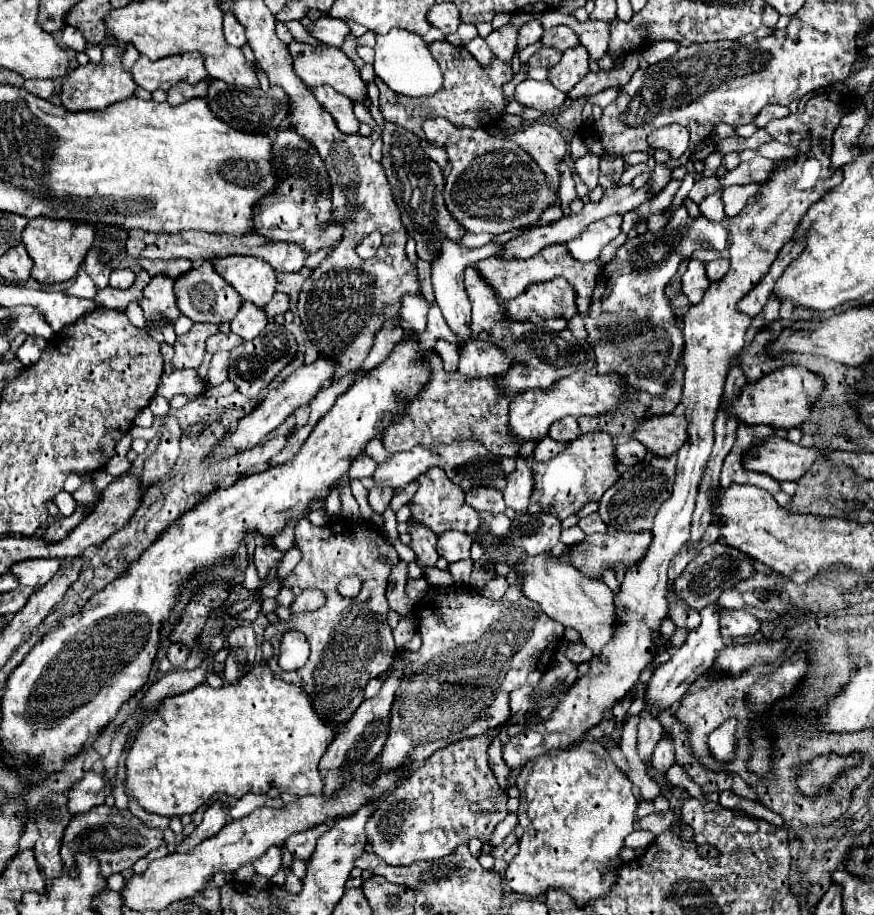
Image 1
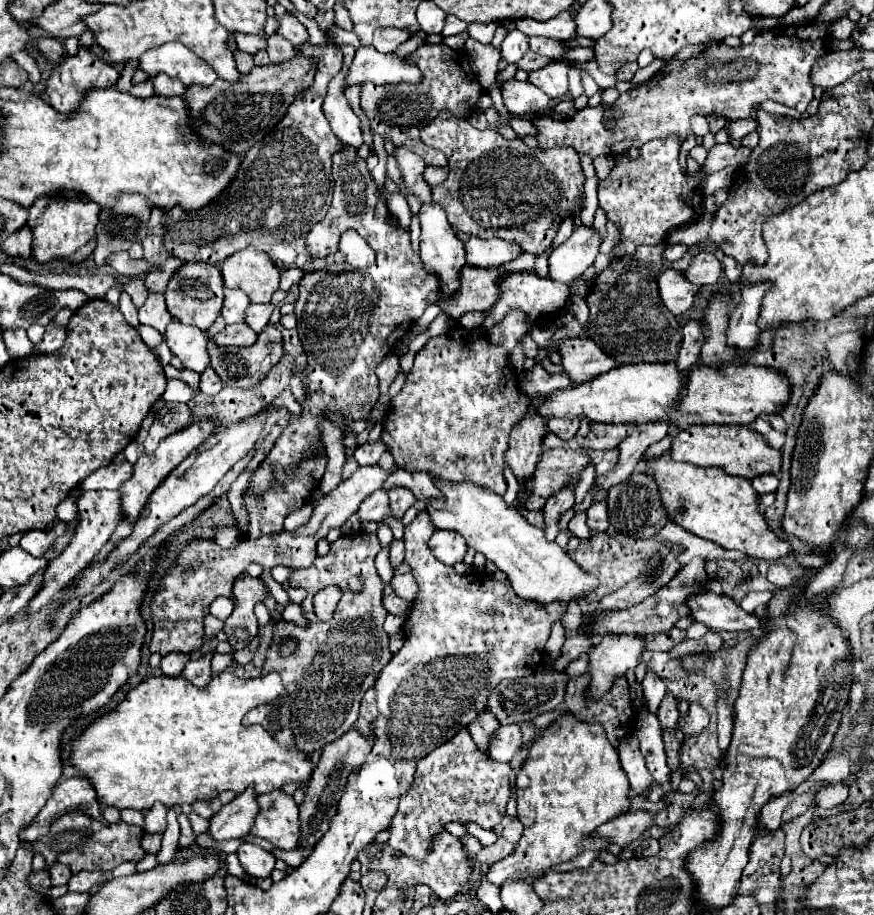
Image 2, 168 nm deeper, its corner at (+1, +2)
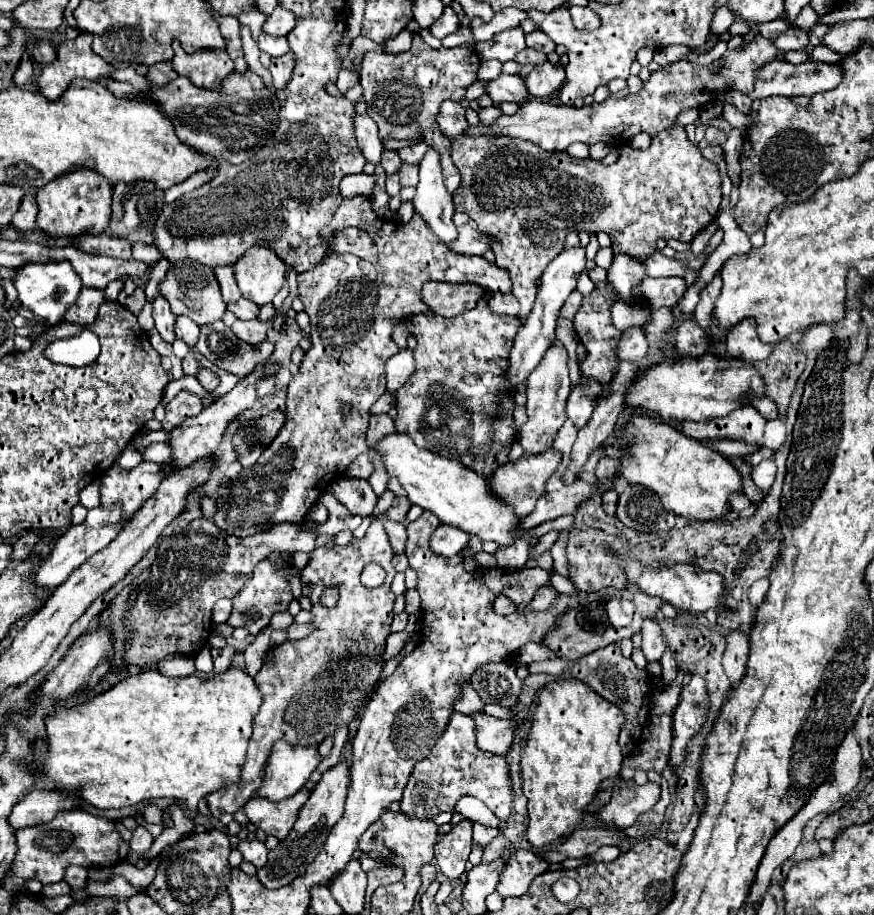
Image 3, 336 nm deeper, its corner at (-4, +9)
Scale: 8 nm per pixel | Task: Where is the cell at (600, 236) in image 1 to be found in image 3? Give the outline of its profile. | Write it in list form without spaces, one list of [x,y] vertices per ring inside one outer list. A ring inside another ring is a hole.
[[[573,247],[573,249],[563,249],[551,263],[549,267],[543,271],[541,275],[541,289],[537,293],[537,301],[533,311],[527,315],[525,325],[521,325],[519,333],[515,335],[515,343],[509,355],[509,383],[513,383],[513,389],[517,389],[519,383],[523,383],[529,373],[537,367],[537,363],[543,359],[545,351],[549,349],[549,345],[555,339],[555,319],[559,315],[559,309],[563,307],[565,299],[569,297],[569,293],[575,289],[579,275],[585,269],[585,249]]]

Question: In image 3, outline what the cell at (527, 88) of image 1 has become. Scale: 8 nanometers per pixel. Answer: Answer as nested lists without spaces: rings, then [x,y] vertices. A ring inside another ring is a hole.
[[[499,75],[495,81],[489,81],[487,95],[493,99],[493,103],[513,101],[517,105],[523,105],[529,99],[525,79],[519,75]]]

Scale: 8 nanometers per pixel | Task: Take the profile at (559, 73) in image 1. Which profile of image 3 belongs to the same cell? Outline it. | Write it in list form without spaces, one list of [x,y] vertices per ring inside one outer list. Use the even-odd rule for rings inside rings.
[[[549,61],[535,65],[533,71],[525,77],[525,83],[529,83],[529,93],[533,97],[547,97],[565,83],[565,69],[561,63],[551,65]]]

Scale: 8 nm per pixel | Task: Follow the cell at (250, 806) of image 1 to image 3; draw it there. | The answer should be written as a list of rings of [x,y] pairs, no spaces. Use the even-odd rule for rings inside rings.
[[[303,787],[293,797],[273,803],[269,803],[267,799],[249,799],[243,811],[249,817],[249,821],[263,829],[267,835],[285,839],[293,829],[297,821],[297,811],[301,809],[305,799],[309,799],[309,789]]]

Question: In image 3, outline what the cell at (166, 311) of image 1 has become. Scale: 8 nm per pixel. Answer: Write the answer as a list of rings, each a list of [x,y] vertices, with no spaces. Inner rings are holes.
[[[159,295],[155,301],[153,301],[153,319],[155,319],[155,329],[159,331],[161,339],[171,343],[175,339],[175,333],[173,333],[173,321],[175,321],[175,315],[171,313],[169,309],[169,301]]]

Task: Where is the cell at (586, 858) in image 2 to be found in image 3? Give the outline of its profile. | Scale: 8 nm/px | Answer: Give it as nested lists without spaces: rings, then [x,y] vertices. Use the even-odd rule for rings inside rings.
[[[515,851],[507,859],[505,871],[501,873],[501,883],[497,885],[497,893],[501,897],[517,897],[525,895],[531,881],[549,867],[549,863],[537,857],[531,851]]]

